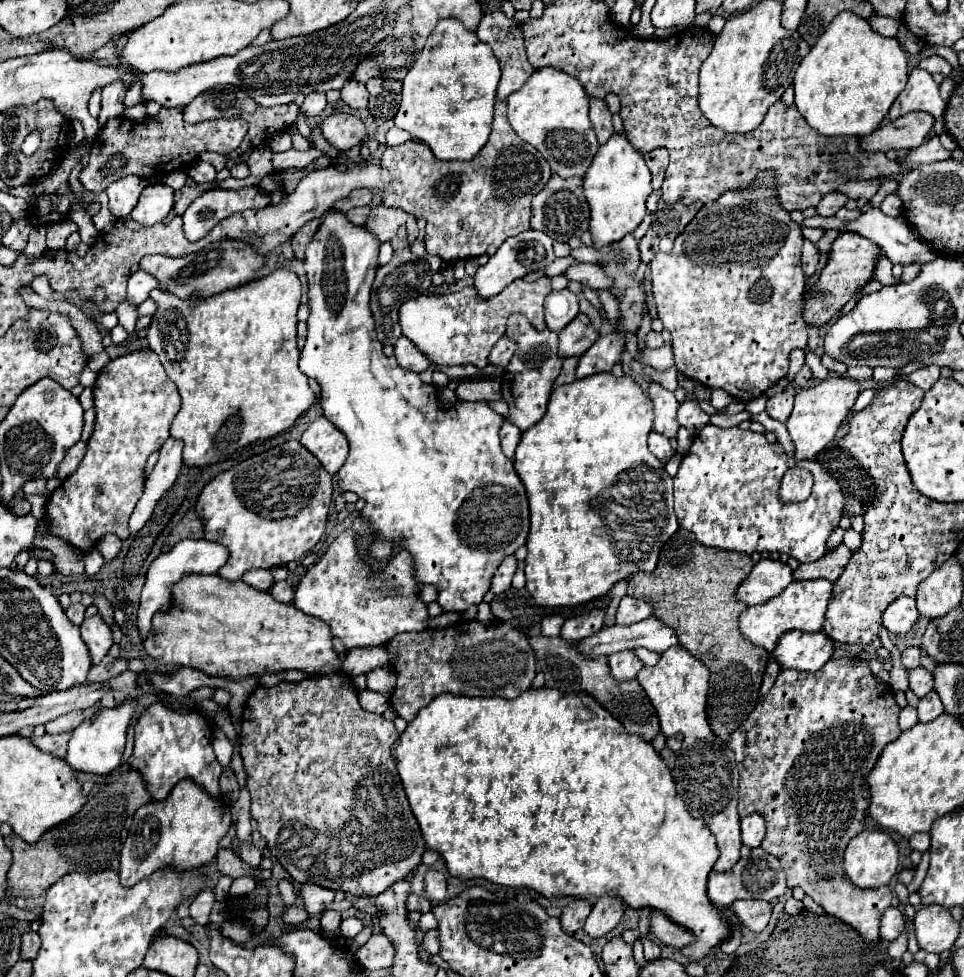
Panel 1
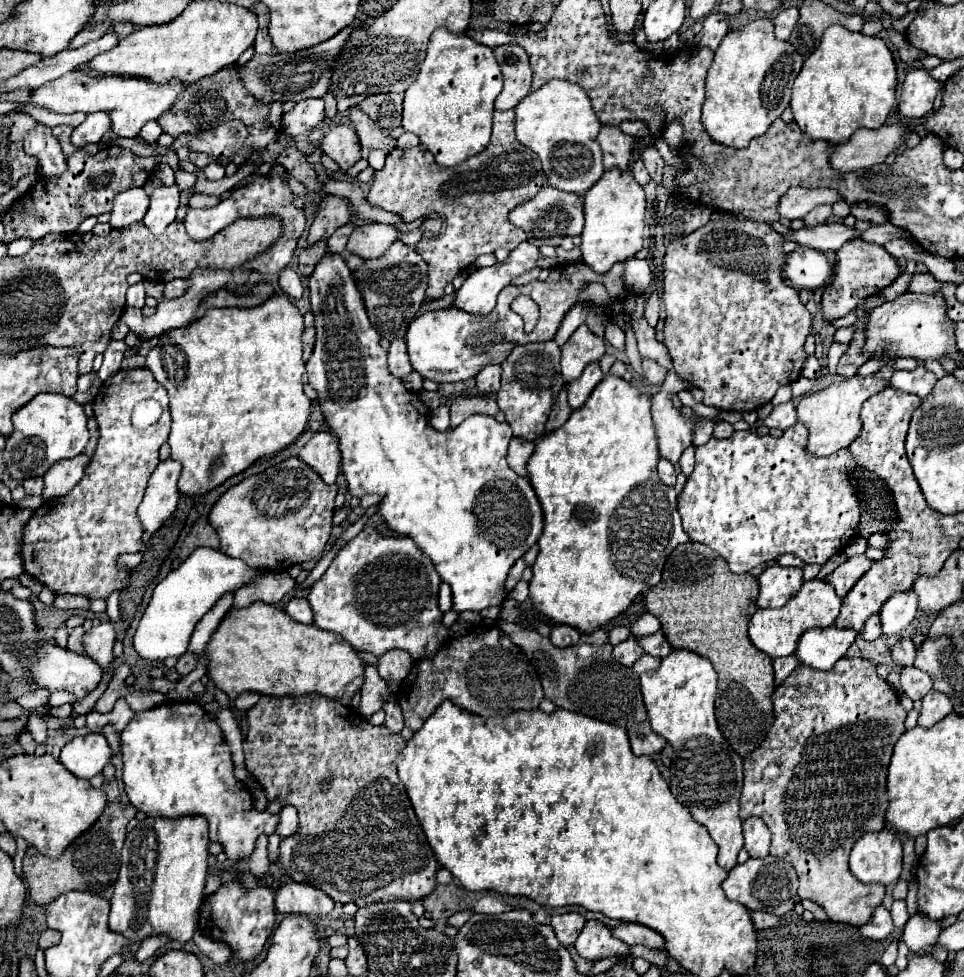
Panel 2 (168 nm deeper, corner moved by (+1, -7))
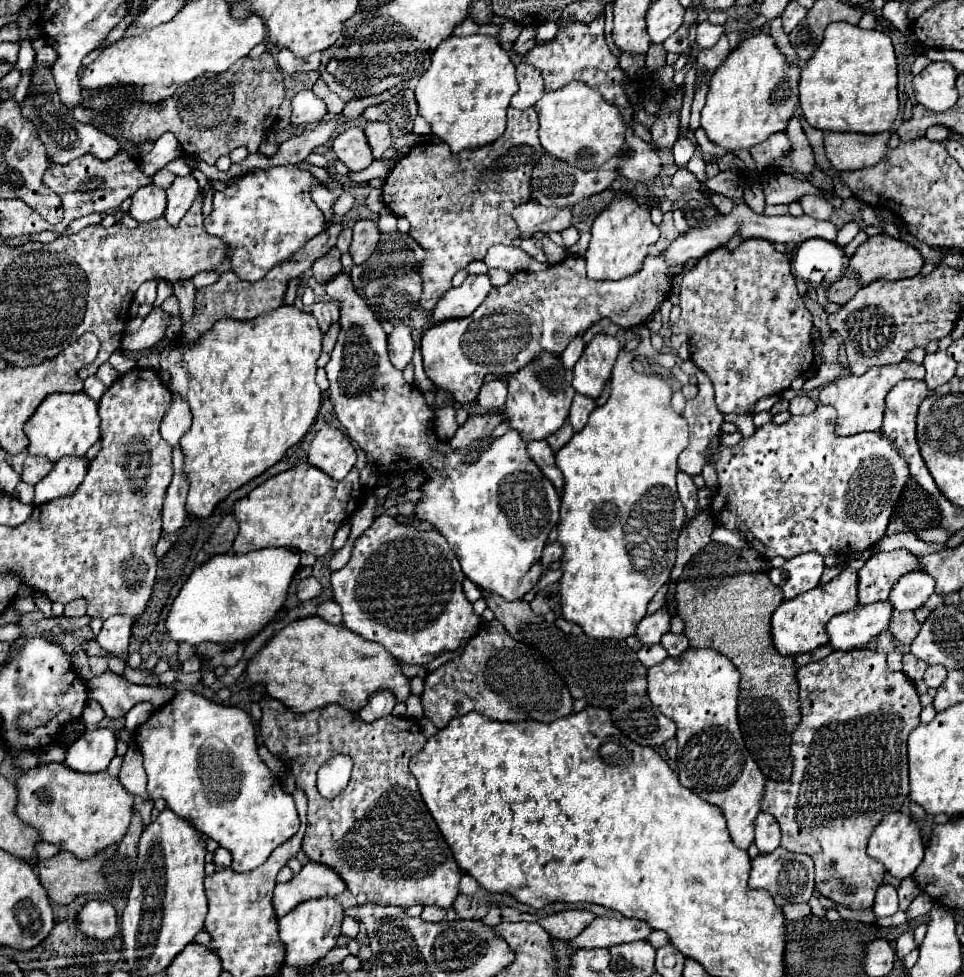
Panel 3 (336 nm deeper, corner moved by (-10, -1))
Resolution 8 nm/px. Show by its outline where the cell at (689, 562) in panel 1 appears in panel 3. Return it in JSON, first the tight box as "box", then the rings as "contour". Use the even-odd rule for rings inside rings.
{"box":[677,542,801,782],"contour":[[[711,542],[697,552],[677,580],[677,616],[685,620],[685,636],[689,638],[691,648],[713,648],[725,654],[741,672],[743,690],[739,700],[739,724],[743,738],[765,778],[775,782],[787,782],[791,778],[791,734],[801,722],[795,658],[779,654],[771,640],[771,614],[781,602],[783,590],[779,590],[765,572],[753,572],[749,564],[739,558],[735,548],[717,542]]]}

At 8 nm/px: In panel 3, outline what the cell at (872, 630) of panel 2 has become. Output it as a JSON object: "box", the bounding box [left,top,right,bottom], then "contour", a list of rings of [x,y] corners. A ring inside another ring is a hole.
{"box":[859,548,921,604],"contour":[[[905,548],[879,552],[859,570],[859,602],[873,604],[875,600],[887,600],[891,586],[901,578],[901,574],[921,568],[919,558]]]}

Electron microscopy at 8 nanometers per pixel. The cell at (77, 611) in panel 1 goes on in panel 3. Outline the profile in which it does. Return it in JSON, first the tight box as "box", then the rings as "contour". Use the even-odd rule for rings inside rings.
{"box":[89,656,109,676],"contour":[[[89,656],[89,668],[91,668],[93,676],[101,676],[101,674],[103,674],[103,670],[105,670],[105,672],[109,670],[107,658],[97,658],[97,656]]]}

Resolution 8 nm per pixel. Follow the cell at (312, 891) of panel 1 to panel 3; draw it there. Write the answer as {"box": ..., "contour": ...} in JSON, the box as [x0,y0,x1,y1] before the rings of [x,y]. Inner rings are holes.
{"box":[273,860,345,918],"contour":[[[309,860],[303,870],[293,876],[287,884],[277,884],[273,906],[277,916],[281,918],[289,910],[293,910],[297,904],[311,900],[311,898],[323,898],[323,896],[341,896],[345,892],[343,878],[329,866]]]}

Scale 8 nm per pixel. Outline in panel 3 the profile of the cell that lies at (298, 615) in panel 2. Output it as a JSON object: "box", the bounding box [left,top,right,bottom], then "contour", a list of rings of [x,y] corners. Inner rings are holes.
{"box":[319,602,343,624],"contour":[[[323,602],[319,606],[319,616],[329,622],[329,624],[341,624],[343,622],[343,612],[341,612],[341,606],[337,602]]]}

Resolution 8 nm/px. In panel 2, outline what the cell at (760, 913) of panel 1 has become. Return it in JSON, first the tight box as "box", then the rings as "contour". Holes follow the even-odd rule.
{"box":[752,912,778,930],"contour":[[[752,912],[752,922],[754,922],[756,930],[772,928],[776,924],[776,920],[778,920],[776,914],[770,914],[770,912]]]}

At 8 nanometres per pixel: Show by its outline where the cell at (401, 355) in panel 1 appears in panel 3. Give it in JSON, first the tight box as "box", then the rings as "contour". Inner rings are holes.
{"box":[387,326,413,370],"contour":[[[395,326],[393,332],[387,336],[389,358],[397,370],[403,370],[413,358],[413,334],[407,326]]]}

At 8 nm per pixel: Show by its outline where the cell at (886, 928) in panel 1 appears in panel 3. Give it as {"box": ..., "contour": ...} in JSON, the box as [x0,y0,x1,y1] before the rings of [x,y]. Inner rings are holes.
{"box":[873,884,899,918],"contour":[[[881,884],[877,888],[877,896],[875,896],[875,904],[873,904],[875,916],[877,918],[885,918],[885,916],[893,916],[899,906],[897,906],[897,890],[891,884]]]}

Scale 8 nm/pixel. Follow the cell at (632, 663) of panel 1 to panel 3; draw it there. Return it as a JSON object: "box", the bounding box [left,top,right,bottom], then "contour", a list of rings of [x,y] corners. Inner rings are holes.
{"box":[637,608,671,644],"contour":[[[661,608],[653,614],[647,614],[637,628],[637,638],[641,640],[641,644],[657,644],[661,640],[663,634],[667,634],[671,628],[671,612]]]}

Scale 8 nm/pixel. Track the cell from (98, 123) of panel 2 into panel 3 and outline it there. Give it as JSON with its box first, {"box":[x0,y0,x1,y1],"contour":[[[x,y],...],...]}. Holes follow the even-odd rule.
{"box":[21,66,119,164],"contour":[[[41,66],[33,72],[29,92],[27,92],[25,100],[21,102],[21,114],[35,124],[37,136],[45,144],[47,156],[53,164],[69,164],[71,160],[75,160],[83,154],[91,154],[99,160],[109,160],[119,152],[119,142],[115,138],[111,138],[111,134],[103,134],[103,130],[99,130],[93,124],[77,122],[75,118],[71,118],[69,112],[65,112],[65,106],[61,104],[61,100],[57,96],[57,86],[55,86],[51,68]]]}

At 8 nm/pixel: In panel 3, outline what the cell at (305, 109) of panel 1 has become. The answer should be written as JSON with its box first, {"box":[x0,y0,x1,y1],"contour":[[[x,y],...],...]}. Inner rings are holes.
{"box":[291,90,327,124],"contour":[[[301,90],[291,100],[293,112],[291,112],[291,124],[311,124],[321,120],[327,114],[327,106],[323,106],[323,100],[315,96],[311,90]]]}

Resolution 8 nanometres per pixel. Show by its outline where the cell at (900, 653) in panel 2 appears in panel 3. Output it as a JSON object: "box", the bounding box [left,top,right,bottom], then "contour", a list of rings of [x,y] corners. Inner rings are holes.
{"box":[889,612,919,646],"contour":[[[893,612],[891,616],[891,624],[889,624],[889,632],[905,646],[909,646],[915,640],[915,634],[919,632],[919,622],[915,620],[913,612]]]}

